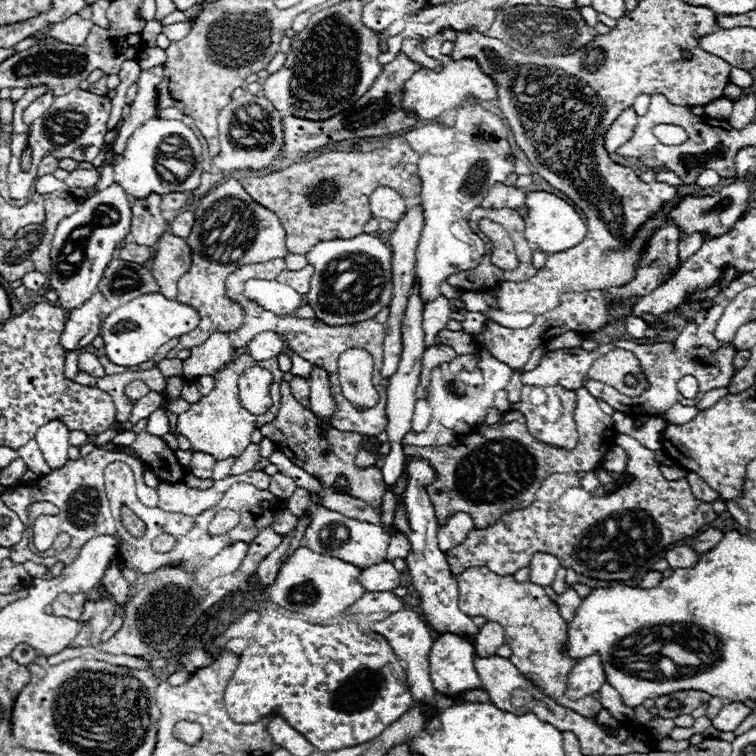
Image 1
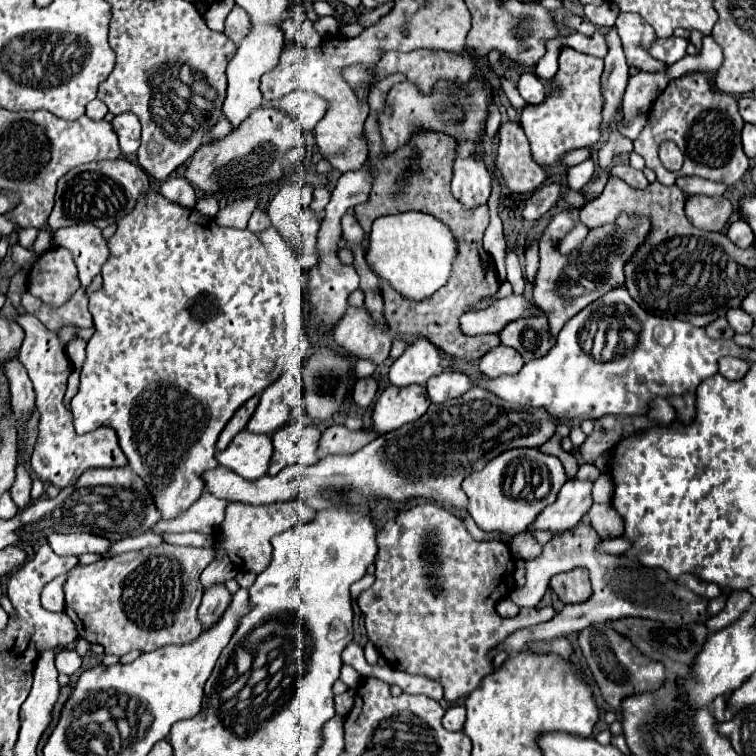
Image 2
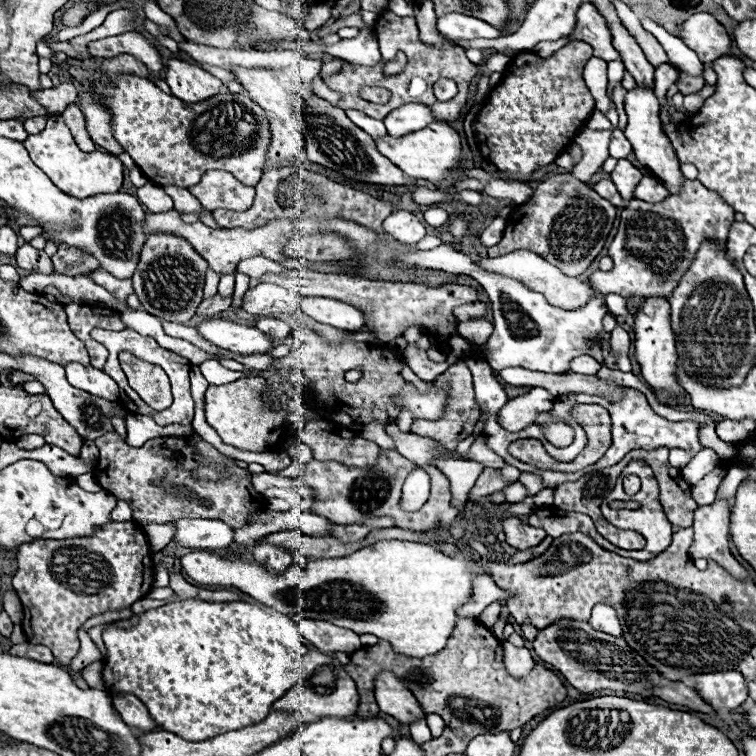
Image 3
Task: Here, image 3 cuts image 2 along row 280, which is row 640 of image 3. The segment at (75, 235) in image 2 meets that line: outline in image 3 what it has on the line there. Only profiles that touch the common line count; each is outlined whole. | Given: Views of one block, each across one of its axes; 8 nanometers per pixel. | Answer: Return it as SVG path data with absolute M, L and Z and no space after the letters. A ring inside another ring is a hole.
M80 630L78 636L80 636L80 650L78 650L78 654L74 656L74 660L70 662L70 670L72 670L72 672L80 672L80 670L82 670L84 666L88 666L90 662L100 660L100 650L98 650L96 644L90 640L88 632L86 632L86 630Z

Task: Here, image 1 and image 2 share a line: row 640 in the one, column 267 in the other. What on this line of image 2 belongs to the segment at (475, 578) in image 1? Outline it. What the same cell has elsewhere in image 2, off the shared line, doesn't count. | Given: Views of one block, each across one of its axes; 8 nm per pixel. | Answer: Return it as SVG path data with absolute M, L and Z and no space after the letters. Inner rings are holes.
M230 502L226 506L226 518L218 528L222 546L226 550L226 554L230 556L232 564L238 570L248 570L254 574L260 574L266 570L266 566L270 564L272 558L272 536L302 524L302 522L310 522L314 516L314 510L304 506L302 502L284 502L284 504L268 504L268 506L250 506L250 504L240 504L240 502Z

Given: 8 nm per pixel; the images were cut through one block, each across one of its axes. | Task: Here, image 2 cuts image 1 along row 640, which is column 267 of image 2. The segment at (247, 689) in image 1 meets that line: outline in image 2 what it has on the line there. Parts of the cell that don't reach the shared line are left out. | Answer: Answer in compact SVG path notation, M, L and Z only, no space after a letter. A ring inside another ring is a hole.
M152 190L144 192L138 198L136 208L124 218L120 218L116 226L118 228L114 236L108 240L110 258L102 268L104 286L102 290L90 294L90 312L94 316L96 330L88 342L88 354L82 366L80 388L72 398L74 428L78 434L86 434L100 426L110 426L118 434L120 448L126 454L130 468L148 484L148 490L152 492L162 518L170 520L186 512L204 492L204 480L200 480L200 474L204 470L212 470L218 466L214 452L222 428L228 424L228 420L246 400L260 394L272 384L272 378L268 376L274 370L276 358L282 354L282 344L284 344L284 296L286 296L284 292L286 292L288 278L276 268L272 256L266 252L266 248L262 246L256 234L252 234L250 230L218 226L214 218L202 216L194 208L184 208L180 204L174 204L166 200L160 192L152 192Z

